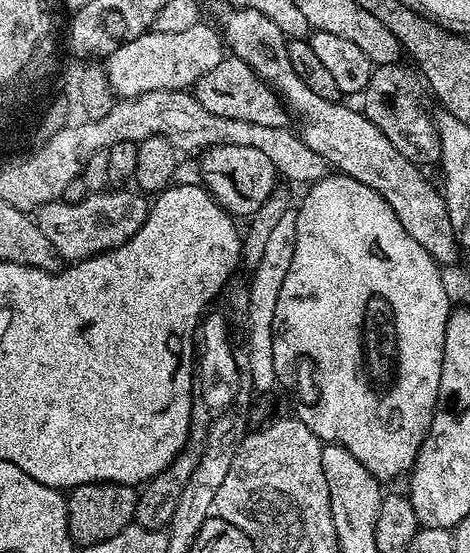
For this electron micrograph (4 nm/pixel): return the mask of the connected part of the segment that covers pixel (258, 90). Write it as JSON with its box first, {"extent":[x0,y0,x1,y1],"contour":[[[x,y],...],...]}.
{"extent":[195,55,291,128],"contour":[[[226,55],[221,58],[219,67],[207,71],[198,79],[195,86],[195,96],[207,111],[213,115],[223,115],[227,119],[243,119],[243,123],[259,123],[262,127],[286,128],[291,121],[291,113],[283,104],[278,92],[268,85],[263,78],[243,59]]]}

